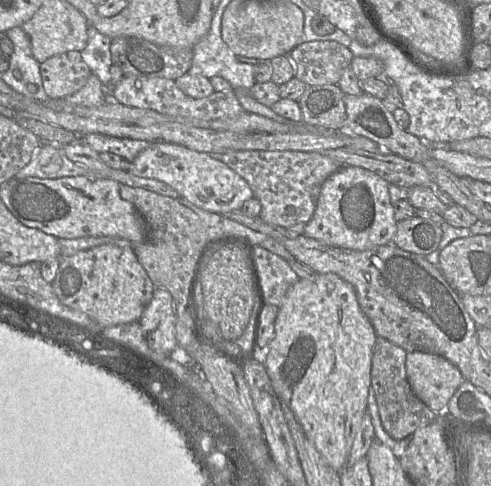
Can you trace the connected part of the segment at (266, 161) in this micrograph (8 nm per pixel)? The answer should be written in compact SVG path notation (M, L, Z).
M240 150L210 155L248 183L261 203L260 217L283 228L311 220L323 183L343 166L319 152Z

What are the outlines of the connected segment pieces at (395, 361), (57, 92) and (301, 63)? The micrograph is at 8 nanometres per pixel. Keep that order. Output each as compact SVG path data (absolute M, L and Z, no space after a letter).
M378 336L375 340L375 344L374 344L374 348L373 348L373 355L372 355L372 365L371 365L371 387L374 391L375 397L376 397L376 401L377 401L377 405L378 405L378 411L379 411L379 415L381 418L381 423L384 427L384 429L386 430L386 432L394 439L397 440L401 440L403 438L406 438L409 435L413 435L414 432L428 424L430 424L437 415L439 414L443 414L443 413L435 413L434 411L432 411L426 404L424 404L411 390L408 379L407 379L407 374L406 374L406 356L407 356L406 350L404 350L403 348L393 344L392 342L390 342L389 340Z
M79 51L54 55L39 66L43 89L51 99L59 99L80 90L91 75Z
M331 40L304 42L290 52L290 59L295 66L295 77L308 86L338 84L343 70L351 65L353 58L349 47Z

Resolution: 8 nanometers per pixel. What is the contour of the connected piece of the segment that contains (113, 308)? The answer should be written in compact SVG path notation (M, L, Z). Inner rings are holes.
M105 244L61 257L51 283L59 301L103 327L139 321L153 297L154 284L131 246Z

